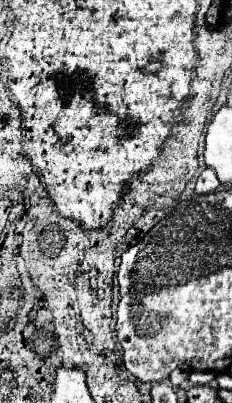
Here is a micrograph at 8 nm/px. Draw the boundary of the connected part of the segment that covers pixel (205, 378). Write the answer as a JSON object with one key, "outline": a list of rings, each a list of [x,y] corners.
{"outline":[[[189,371],[189,373],[187,373],[187,379],[189,379],[193,385],[207,385],[209,381],[215,379],[215,373],[213,373],[213,371]]]}

